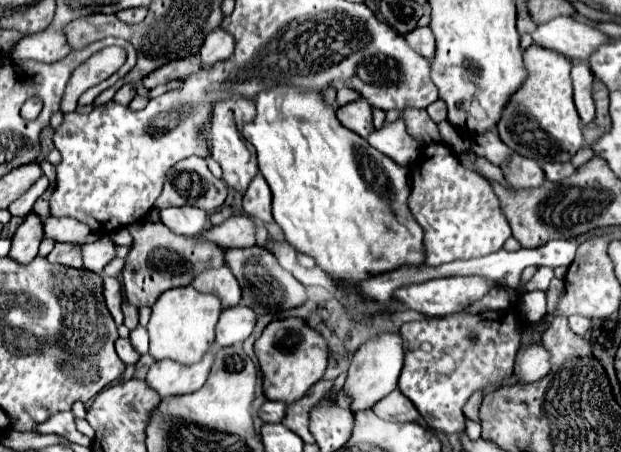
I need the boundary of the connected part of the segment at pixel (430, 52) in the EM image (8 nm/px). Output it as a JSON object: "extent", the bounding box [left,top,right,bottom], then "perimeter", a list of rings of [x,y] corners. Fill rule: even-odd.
{"extent":[404,27,434,59],"perimeter":[[[418,27],[416,31],[408,31],[408,35],[404,35],[406,43],[418,53],[424,55],[424,59],[432,59],[434,57],[434,37],[432,31],[428,27]]]}

